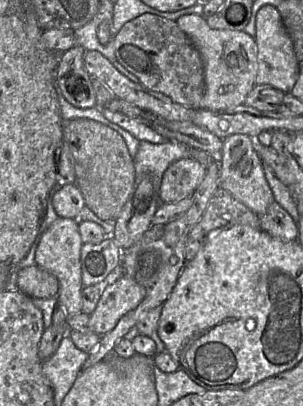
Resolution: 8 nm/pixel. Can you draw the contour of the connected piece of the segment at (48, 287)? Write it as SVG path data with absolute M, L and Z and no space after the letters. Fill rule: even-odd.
M37 264L20 267L16 273L17 288L30 298L50 298L57 296L58 279Z

